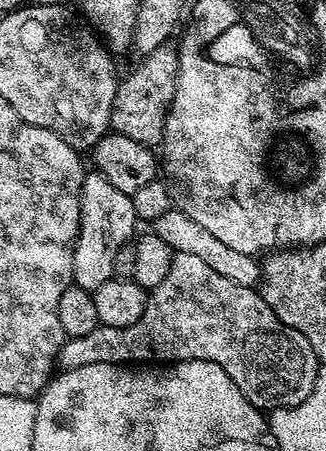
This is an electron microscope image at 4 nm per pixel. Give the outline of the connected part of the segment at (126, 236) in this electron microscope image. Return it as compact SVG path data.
M94 171L88 172L83 178L79 207L79 234L73 251L71 280L82 289L93 291L114 277L115 256L124 244L136 236L137 218L130 193L117 191L117 187L113 187L105 175Z

